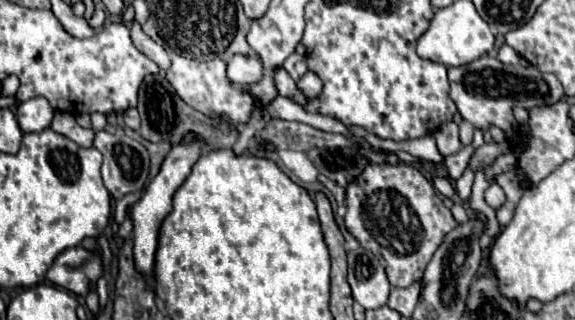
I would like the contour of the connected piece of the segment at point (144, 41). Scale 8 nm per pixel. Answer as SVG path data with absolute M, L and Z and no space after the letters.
M133 22L133 26L131 26L131 40L133 40L135 48L139 52L143 52L147 58L151 58L159 68L167 70L171 66L169 54L159 44L155 44L147 34L143 34L143 30L141 30L141 26L137 22Z

